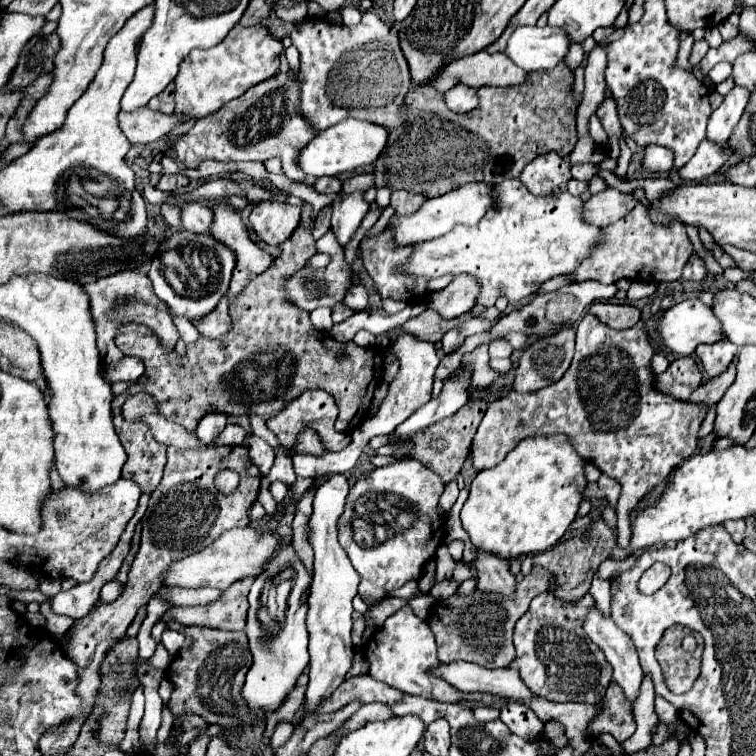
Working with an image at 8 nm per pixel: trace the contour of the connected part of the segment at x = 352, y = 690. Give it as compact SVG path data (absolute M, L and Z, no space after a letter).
M354 676L344 680L338 690L330 696L330 700L322 702L322 706L318 708L318 712L336 712L340 708L344 708L350 702L360 702L360 704L368 704L368 702L386 702L386 704L396 704L404 698L404 692L382 684L378 680L374 680L372 676Z

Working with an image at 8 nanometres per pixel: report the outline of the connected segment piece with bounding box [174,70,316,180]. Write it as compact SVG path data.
M290 70L278 72L270 80L246 90L240 98L230 100L214 114L200 118L194 128L174 144L180 162L186 168L198 168L204 160L268 162L270 158L280 158L288 178L304 180L306 174L298 164L298 156L316 136L316 130L312 122L296 110L300 104L300 80L296 78L296 82L292 82L294 78L296 76Z

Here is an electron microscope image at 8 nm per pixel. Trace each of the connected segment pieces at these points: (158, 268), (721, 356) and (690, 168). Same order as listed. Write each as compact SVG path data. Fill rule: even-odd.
M174 232L168 240L160 244L158 256L150 266L150 280L154 284L154 292L162 298L174 316L186 318L190 322L202 320L208 316L226 294L230 276L234 270L234 254L216 244L210 234L190 234L190 232Z
M722 338L714 344L700 344L696 348L696 356L702 360L708 376L718 376L718 372L726 370L728 364L738 356L738 346L728 338Z
M704 140L692 160L678 168L678 174L686 182L700 182L718 172L718 168L728 162L730 156L730 148L718 148L718 144L710 144L710 140Z

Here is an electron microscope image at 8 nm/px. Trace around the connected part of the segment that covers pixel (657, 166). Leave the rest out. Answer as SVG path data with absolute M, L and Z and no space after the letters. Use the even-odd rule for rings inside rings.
M646 146L642 166L650 172L668 172L674 168L674 152L662 146Z

